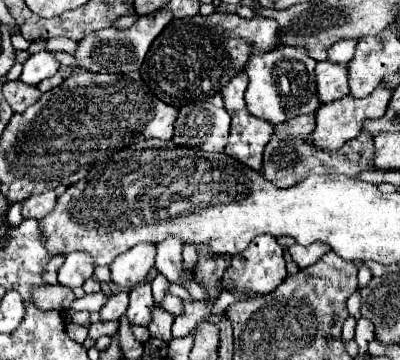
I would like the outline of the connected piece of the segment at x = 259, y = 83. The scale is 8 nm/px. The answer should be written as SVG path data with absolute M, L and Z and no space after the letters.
M278 46L270 52L254 52L246 64L248 74L248 90L246 90L246 106L248 110L270 124L284 122L298 114L316 112L320 106L316 98L316 78L314 78L316 60L304 52L302 46Z

